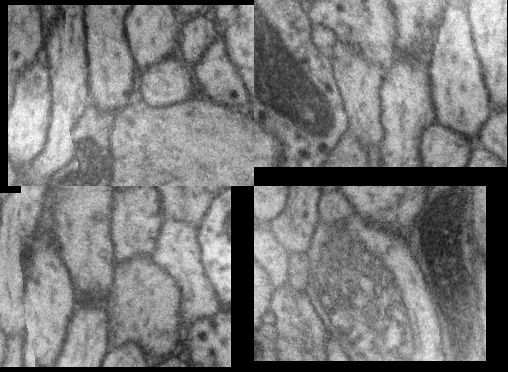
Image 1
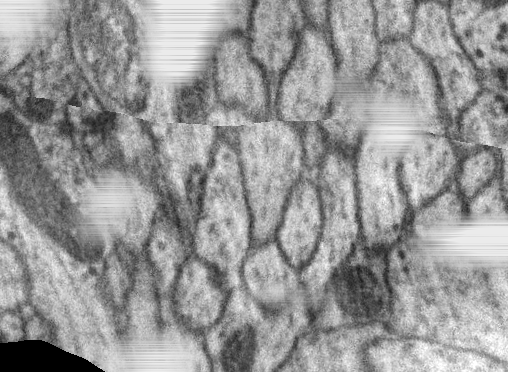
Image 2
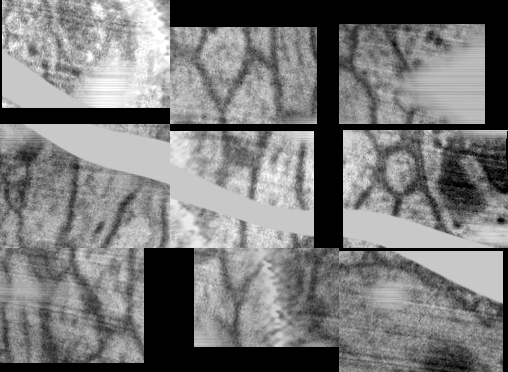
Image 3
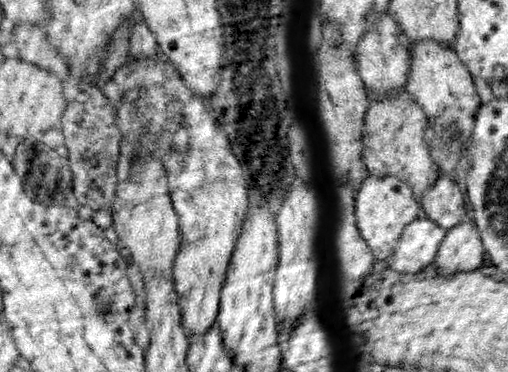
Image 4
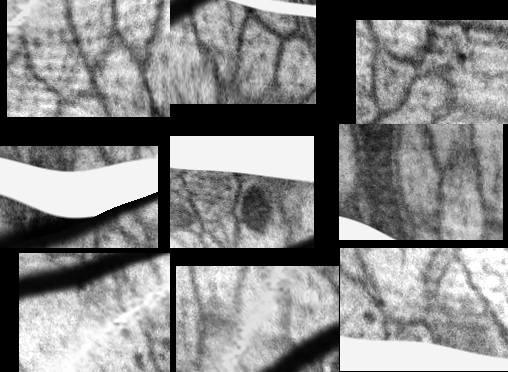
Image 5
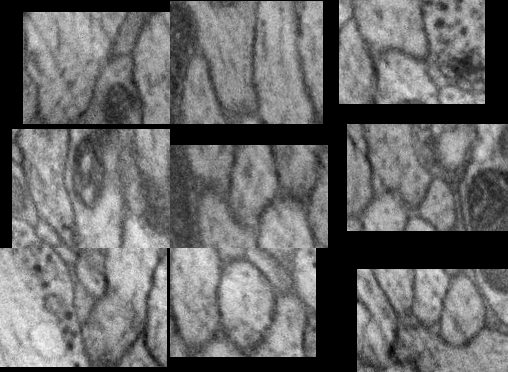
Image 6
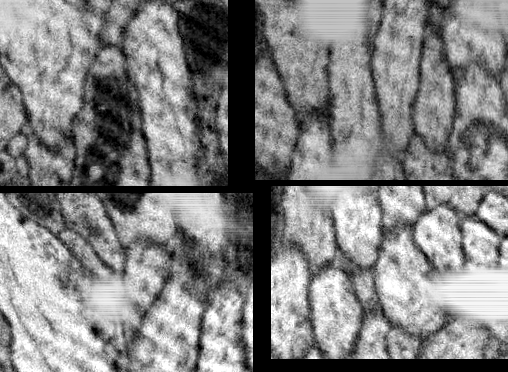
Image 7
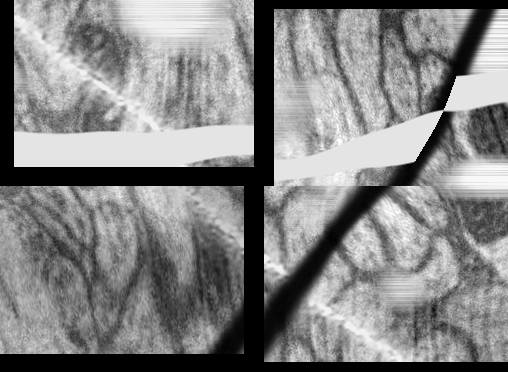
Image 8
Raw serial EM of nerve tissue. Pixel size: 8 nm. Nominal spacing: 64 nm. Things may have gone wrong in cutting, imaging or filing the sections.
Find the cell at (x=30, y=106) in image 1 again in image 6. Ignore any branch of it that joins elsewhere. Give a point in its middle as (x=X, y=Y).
(x=247, y=296)

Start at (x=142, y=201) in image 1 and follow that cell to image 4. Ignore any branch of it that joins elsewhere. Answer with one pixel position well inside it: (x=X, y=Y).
(x=385, y=58)

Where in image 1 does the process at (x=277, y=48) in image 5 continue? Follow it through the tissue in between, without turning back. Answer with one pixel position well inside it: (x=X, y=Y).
(x=168, y=83)

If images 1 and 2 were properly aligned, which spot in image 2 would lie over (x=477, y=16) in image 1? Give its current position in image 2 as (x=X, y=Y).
(x=243, y=137)

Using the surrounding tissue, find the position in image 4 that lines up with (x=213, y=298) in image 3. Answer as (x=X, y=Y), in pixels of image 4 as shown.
(x=313, y=333)

